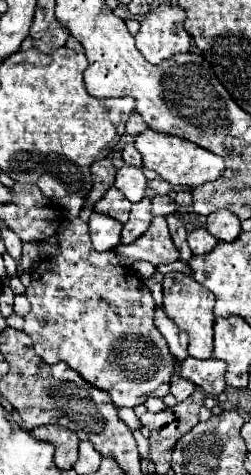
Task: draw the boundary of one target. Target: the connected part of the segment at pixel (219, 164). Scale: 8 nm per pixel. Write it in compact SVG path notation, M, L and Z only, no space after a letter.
M146 129L144 133L140 133L134 141L136 149L142 155L142 165L146 169L156 171L164 181L168 181L170 185L176 187L198 187L206 181L214 181L224 173L224 159L194 145L192 141L184 141L180 137L172 137L172 135L164 135L164 133L156 133L152 129Z

